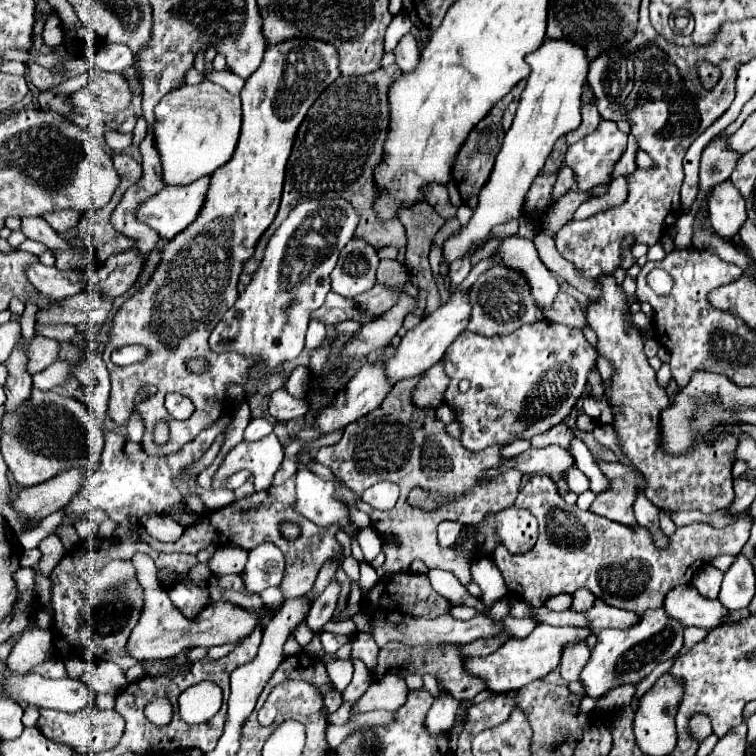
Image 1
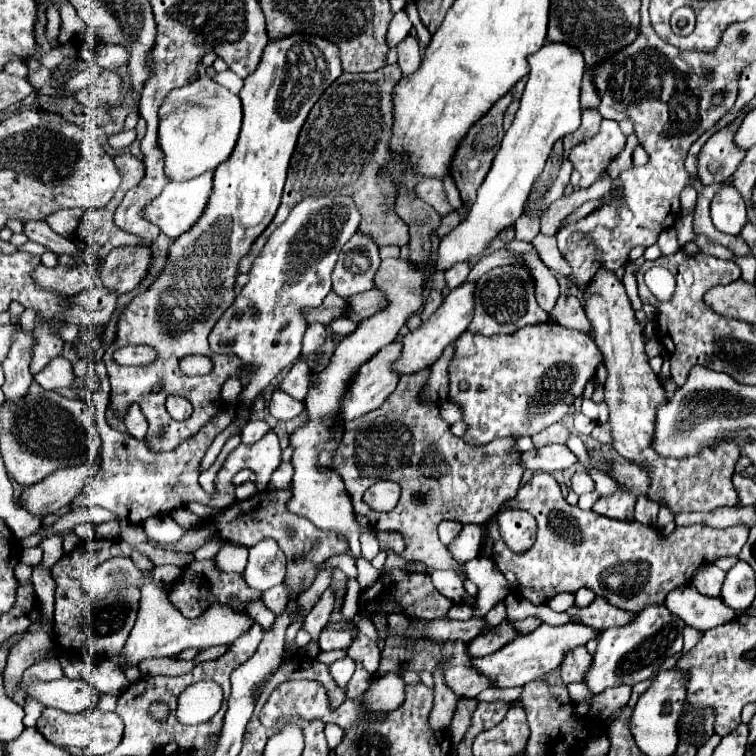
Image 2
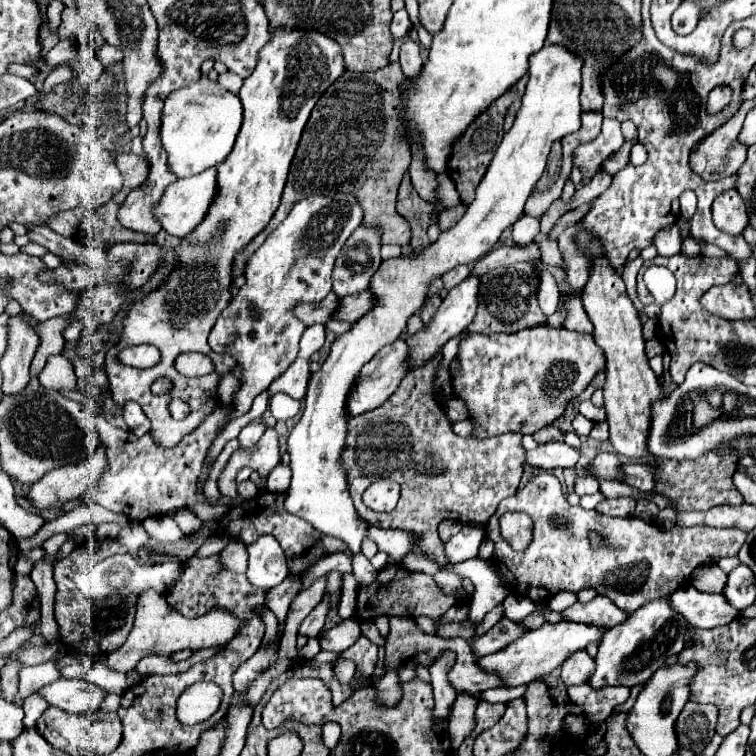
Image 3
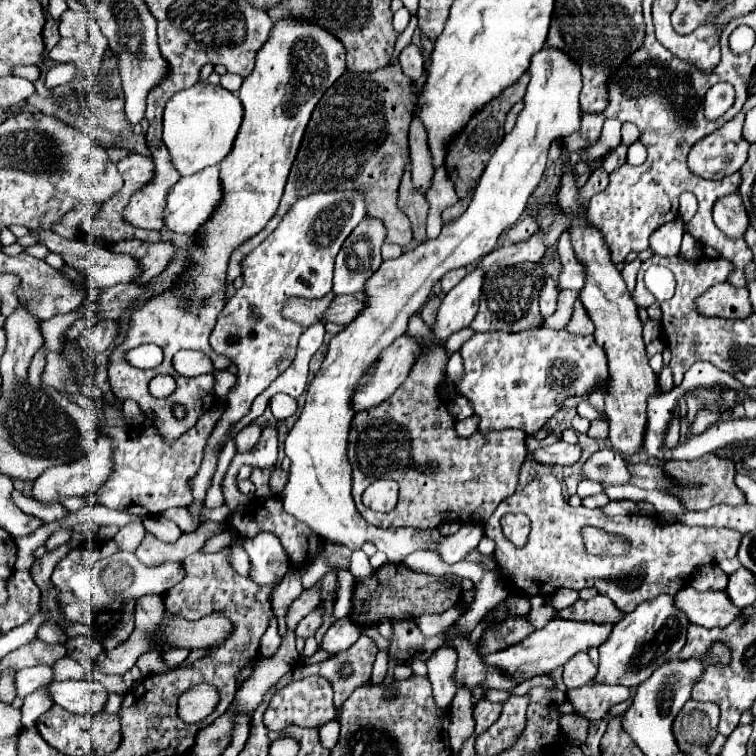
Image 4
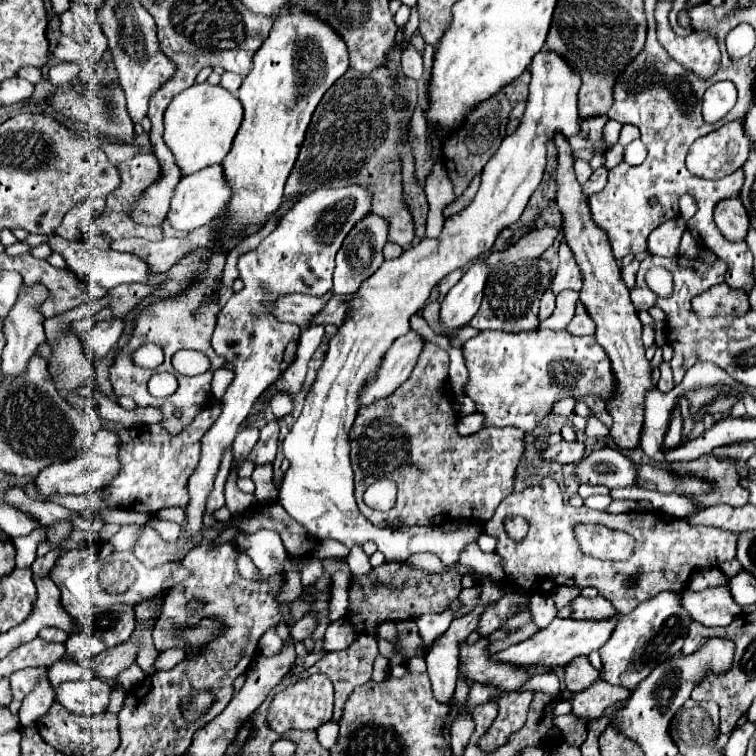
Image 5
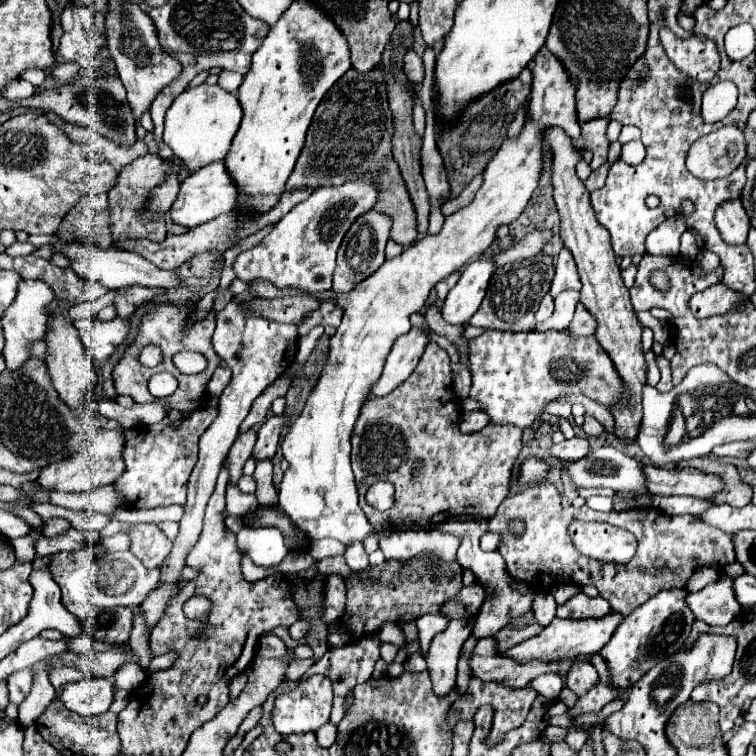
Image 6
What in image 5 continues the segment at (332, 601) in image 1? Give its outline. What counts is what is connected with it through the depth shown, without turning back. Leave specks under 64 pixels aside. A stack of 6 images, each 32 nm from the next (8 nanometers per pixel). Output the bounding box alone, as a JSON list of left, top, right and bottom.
[290,616,316,640]

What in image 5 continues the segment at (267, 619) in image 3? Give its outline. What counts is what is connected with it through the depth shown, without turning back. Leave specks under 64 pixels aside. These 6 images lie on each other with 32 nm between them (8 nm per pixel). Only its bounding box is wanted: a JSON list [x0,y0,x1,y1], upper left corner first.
[258,628,283,657]

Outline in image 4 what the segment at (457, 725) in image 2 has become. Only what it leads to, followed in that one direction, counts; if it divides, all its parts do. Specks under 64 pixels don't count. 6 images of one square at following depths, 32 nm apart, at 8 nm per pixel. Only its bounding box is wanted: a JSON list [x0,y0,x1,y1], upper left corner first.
[448,686,474,754]

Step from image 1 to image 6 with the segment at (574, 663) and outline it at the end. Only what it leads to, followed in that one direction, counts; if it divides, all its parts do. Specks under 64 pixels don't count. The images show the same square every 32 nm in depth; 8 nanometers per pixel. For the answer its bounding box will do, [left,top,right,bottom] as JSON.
[566,662,598,696]

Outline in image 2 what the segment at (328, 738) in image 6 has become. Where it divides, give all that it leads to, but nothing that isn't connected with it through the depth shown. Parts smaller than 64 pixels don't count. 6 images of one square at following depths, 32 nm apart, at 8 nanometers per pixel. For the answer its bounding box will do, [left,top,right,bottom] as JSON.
[324,724,344,748]

